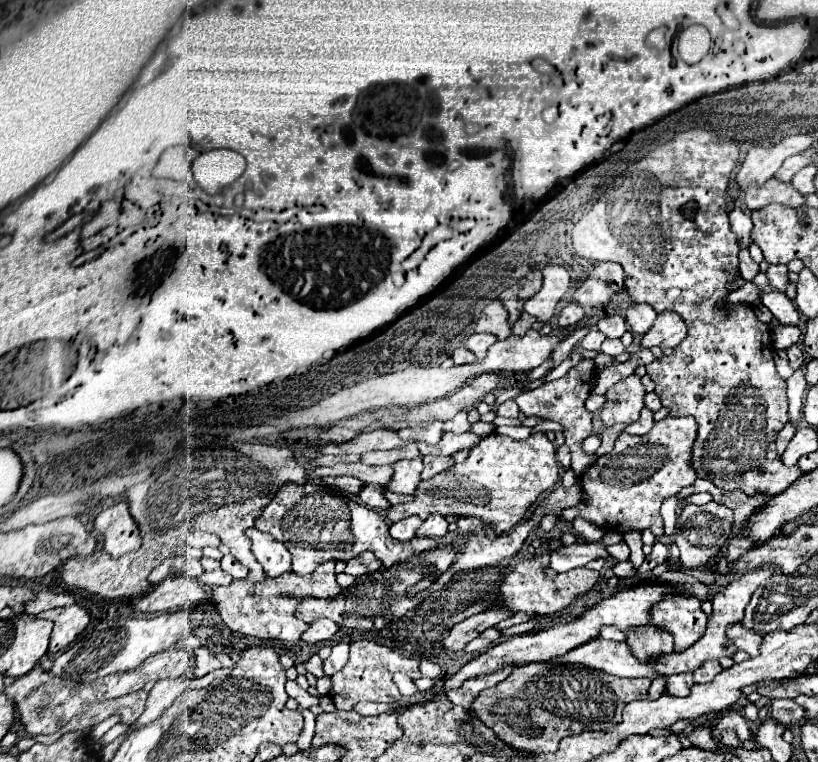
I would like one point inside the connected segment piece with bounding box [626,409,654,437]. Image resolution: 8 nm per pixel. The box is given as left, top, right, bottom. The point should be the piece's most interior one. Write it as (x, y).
(644, 424)

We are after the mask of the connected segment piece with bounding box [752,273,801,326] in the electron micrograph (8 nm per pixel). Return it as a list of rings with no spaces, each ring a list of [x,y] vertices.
[[[760,273],[752,279],[754,285],[760,291],[760,301],[772,311],[772,315],[780,321],[780,325],[798,325],[801,314],[798,313],[796,305],[778,289],[770,287],[766,273]]]

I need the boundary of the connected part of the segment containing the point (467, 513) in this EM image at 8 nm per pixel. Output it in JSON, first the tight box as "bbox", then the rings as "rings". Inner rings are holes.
{"bbox":[386,433,560,535],"rings":[[[492,433],[470,449],[464,463],[454,465],[428,481],[420,481],[412,493],[414,499],[410,503],[390,507],[386,517],[390,523],[410,515],[428,519],[430,513],[440,513],[444,517],[478,517],[482,523],[492,523],[494,531],[500,535],[512,531],[512,527],[526,517],[532,505],[556,485],[558,477],[560,465],[556,459],[556,447],[544,433],[530,435],[524,441]]]}

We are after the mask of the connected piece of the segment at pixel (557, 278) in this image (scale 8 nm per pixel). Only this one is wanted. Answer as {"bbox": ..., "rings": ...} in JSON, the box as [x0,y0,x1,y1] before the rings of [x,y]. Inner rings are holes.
{"bbox":[524,265,570,323],"rings":[[[556,265],[544,267],[542,273],[544,273],[544,285],[534,297],[526,301],[524,311],[534,315],[542,323],[548,323],[556,311],[558,301],[570,289],[570,273],[566,271],[566,267],[556,267]]]}

